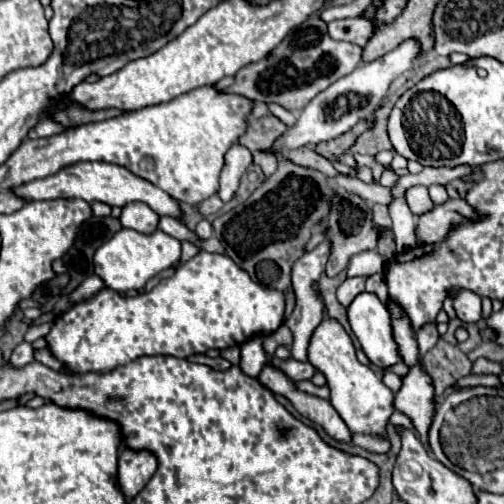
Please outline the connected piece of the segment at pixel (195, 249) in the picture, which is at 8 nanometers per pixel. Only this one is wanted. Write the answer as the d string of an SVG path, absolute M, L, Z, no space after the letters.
M185 240L183 242L183 254L181 254L181 260L179 260L179 264L185 264L187 260L191 260L193 256L197 256L201 252L201 248L195 244L195 242L189 242L189 240Z

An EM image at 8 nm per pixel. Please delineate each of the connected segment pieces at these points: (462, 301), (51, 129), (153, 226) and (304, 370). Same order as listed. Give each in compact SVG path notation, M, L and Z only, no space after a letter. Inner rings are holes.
M461 290L453 298L453 306L457 312L457 318L463 322L477 322L481 320L481 298L471 290Z
M45 118L45 120L41 120L31 132L29 132L29 138L43 138L43 136L53 136L53 134L57 134L57 132L63 132L65 128L63 126L59 126L57 122L53 122L51 118Z
M131 202L123 208L121 212L121 224L125 228L131 228L131 230L137 230L137 232L155 232L157 230L157 222L159 222L159 216L143 202Z
M273 358L271 364L275 364L277 368L281 368L291 380L311 380L315 376L315 368L309 364L309 362L299 362L295 358L289 358L289 360L277 360Z

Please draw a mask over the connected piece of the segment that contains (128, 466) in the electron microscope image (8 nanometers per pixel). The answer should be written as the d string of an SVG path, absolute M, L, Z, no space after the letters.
M119 448L119 488L127 498L133 498L151 476L157 472L157 456L149 450Z

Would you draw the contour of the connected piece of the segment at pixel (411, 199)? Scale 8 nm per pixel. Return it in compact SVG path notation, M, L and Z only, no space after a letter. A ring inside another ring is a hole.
M411 186L405 190L405 200L407 200L407 206L409 210L415 214L415 216L423 216L427 212L433 210L433 202L429 198L429 192L425 186Z

